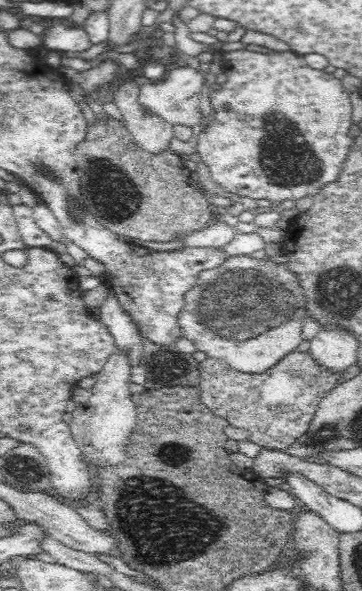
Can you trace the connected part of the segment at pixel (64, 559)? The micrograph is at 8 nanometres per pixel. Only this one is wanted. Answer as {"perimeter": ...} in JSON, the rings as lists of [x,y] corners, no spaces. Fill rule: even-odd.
{"perimeter":[[[49,535],[40,540],[41,552],[50,554],[57,563],[76,569],[86,574],[100,574],[104,572],[116,572],[116,569],[111,568],[104,561],[100,561],[95,555],[82,552],[80,550],[72,550],[64,546],[57,539],[53,539]]]}

